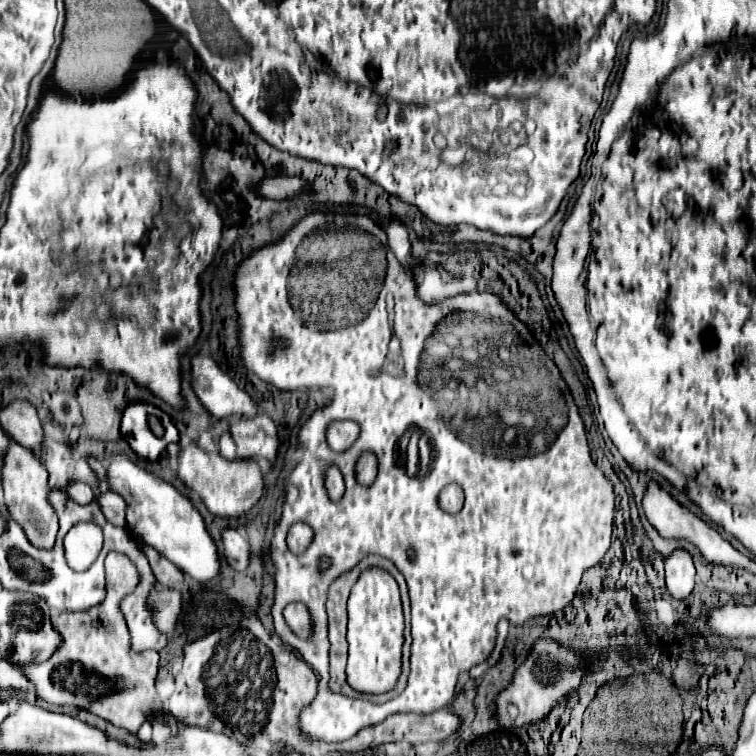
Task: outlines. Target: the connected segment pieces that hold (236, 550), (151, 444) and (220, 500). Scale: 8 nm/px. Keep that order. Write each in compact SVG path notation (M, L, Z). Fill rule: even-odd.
M227 529L221 533L221 541L225 547L225 557L231 569L245 571L251 561L251 545L243 533L237 529Z
M135 403L135 407L127 407L127 411L123 413L121 435L131 445L131 449L141 459L147 459L147 461L159 461L169 445L179 443L179 431L175 423L171 423L169 415L157 409L155 405L151 407L147 403ZM149 417L157 417L163 423L165 431L173 435L173 441L163 441L155 437L155 433L149 427Z
M189 445L177 453L179 477L191 487L217 517L239 519L247 515L263 497L263 473L257 461L227 461L219 455L207 453L197 445Z

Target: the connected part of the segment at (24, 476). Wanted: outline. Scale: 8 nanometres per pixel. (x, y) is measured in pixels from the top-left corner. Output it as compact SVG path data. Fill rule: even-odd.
M11 441L11 447L7 451L7 459L3 465L3 491L5 491L5 505L11 513L11 517L23 527L27 539L41 549L49 549L55 543L59 521L53 505L49 503L51 487L47 483L47 469L41 465L37 455L31 455L25 447L19 447L19 443Z

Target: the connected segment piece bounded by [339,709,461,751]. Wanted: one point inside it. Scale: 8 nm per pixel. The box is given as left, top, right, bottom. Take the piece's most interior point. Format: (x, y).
(411, 727)

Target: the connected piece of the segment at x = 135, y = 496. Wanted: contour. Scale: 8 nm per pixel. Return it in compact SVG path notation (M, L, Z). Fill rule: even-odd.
M113 455L109 465L109 487L111 491L123 495L127 503L127 529L131 529L141 543L155 547L197 583L213 581L221 573L221 557L217 545L205 529L203 517L173 485L137 467L125 455Z

